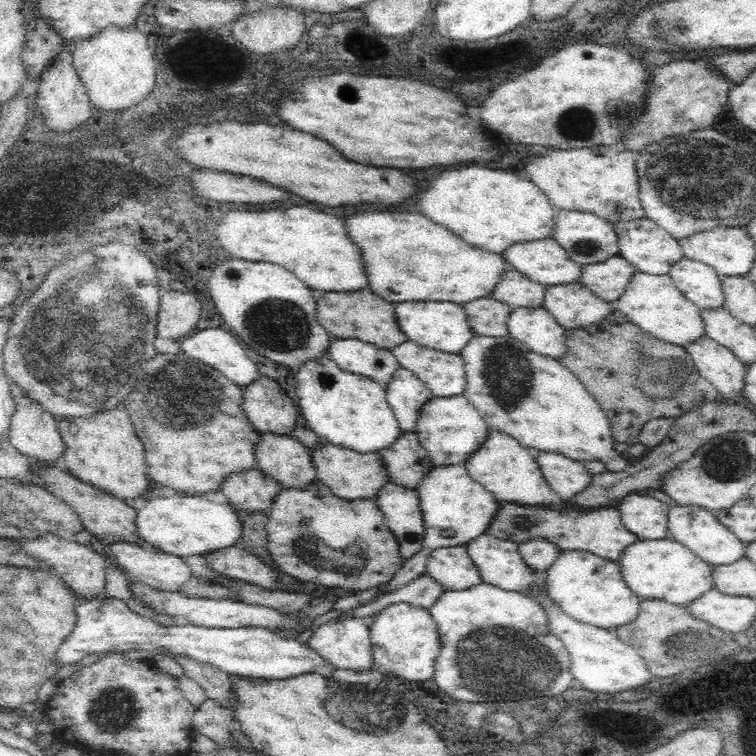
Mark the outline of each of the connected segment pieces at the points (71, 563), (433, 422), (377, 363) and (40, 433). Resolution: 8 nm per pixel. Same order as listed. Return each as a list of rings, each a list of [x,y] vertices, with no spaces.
[[[50,533],[26,541],[21,547],[34,558],[44,562],[46,566],[53,568],[53,572],[78,594],[96,596],[103,592],[106,584],[106,560],[98,552],[94,552],[92,547],[80,545],[73,538],[64,539]]]
[[[464,394],[450,396],[448,398],[432,397],[416,416],[414,433],[420,441],[420,445],[430,455],[430,460],[436,466],[450,466],[452,464],[464,465],[466,458],[478,450],[489,428],[482,415]]]
[[[332,338],[326,356],[346,372],[360,374],[376,383],[390,383],[399,362],[388,349],[356,338]]]
[[[9,379],[10,395],[14,401],[14,410],[10,416],[10,426],[8,426],[8,440],[26,456],[30,456],[41,462],[53,464],[62,457],[62,452],[66,445],[62,442],[58,432],[57,420],[49,410],[46,410],[37,400],[30,397],[25,390],[20,389],[14,381]]]

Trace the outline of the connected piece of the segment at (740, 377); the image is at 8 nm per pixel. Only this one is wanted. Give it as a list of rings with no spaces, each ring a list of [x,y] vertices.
[[[706,335],[686,344],[702,378],[714,385],[728,401],[743,400],[745,365],[725,346]]]

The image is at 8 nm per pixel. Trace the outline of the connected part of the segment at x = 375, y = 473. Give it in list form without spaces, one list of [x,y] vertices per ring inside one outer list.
[[[322,440],[316,450],[309,450],[319,483],[326,485],[340,498],[346,500],[374,499],[380,487],[389,481],[377,452],[362,454],[357,450],[334,446]]]

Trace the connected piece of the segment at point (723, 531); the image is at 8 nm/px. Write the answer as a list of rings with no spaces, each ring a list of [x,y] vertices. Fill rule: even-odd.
[[[674,506],[670,508],[667,518],[669,538],[686,546],[711,566],[728,565],[744,558],[745,543],[740,542],[726,526],[722,525],[713,515],[713,511],[700,506]]]

